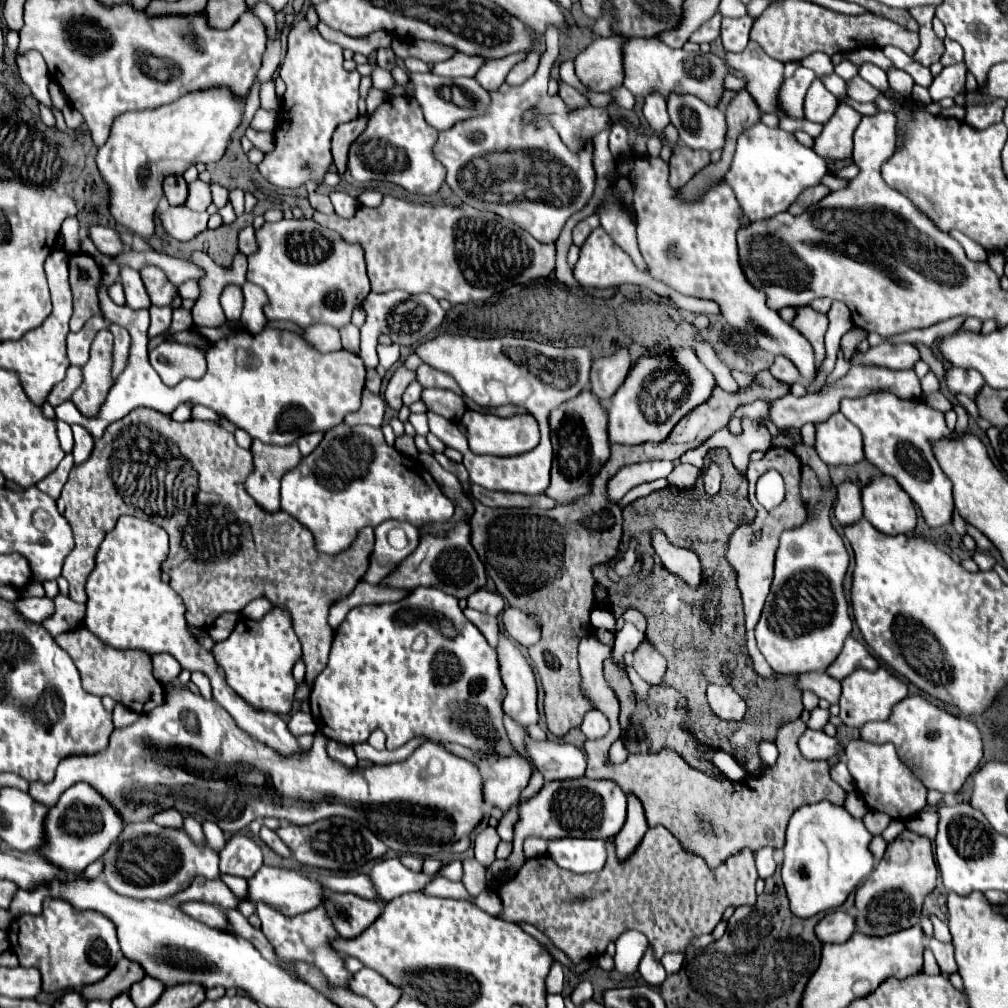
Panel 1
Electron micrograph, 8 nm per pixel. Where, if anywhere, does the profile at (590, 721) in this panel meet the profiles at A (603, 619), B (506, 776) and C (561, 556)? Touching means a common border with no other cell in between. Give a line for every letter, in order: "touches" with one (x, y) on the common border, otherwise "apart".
A: apart
B: apart
C: touches (585, 715)

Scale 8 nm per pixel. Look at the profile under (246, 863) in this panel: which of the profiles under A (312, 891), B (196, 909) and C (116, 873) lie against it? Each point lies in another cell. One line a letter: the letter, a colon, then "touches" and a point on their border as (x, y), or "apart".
A: touches (256, 872)
B: apart
C: touches (219, 864)

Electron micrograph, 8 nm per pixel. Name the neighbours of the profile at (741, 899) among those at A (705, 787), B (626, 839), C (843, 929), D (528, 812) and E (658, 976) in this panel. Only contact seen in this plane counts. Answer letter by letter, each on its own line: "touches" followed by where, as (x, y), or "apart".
A: touches (693, 853)
B: touches (631, 853)
C: apart
D: touches (513, 871)
E: touches (653, 954)

